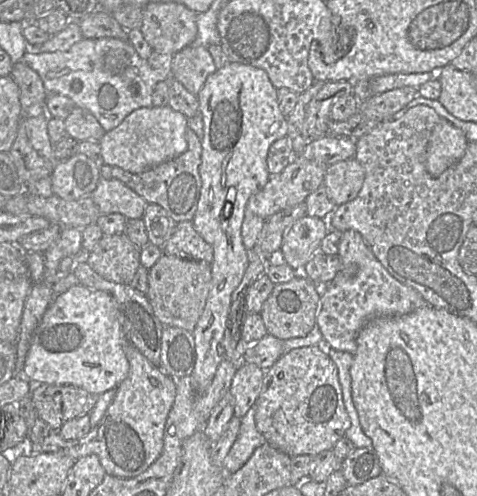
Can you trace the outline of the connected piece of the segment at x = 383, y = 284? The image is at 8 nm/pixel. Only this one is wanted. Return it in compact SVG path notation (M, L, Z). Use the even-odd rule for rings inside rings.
M346 230L339 234L338 256L341 270L326 286L319 286L321 295L316 325L322 333L324 345L354 355L357 336L370 320L409 314L427 305L420 293L399 282L385 269L359 232Z

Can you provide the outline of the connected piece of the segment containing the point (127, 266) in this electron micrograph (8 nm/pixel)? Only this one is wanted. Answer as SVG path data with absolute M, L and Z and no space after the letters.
M125 233L103 236L86 263L106 280L130 285L140 266L140 249Z

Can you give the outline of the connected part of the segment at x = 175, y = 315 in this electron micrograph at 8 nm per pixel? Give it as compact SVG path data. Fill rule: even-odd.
M162 254L148 271L146 296L161 324L192 332L201 316L211 288L211 264Z

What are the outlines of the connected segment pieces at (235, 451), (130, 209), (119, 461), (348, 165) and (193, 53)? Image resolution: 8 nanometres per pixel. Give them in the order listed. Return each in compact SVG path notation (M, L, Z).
M253 405L241 419L237 438L223 461L222 468L225 473L237 472L249 460L255 449L265 443L265 438L256 428Z
M100 178L90 195L101 215L119 213L127 220L141 219L148 203L117 179Z
M129 343L126 346L125 354L130 366L128 376L116 388L112 403L87 436L78 440L65 440L58 432L53 432L41 443L26 443L21 448L21 452L31 454L58 453L69 456L76 461L85 456L96 455L106 474L119 478L134 478L146 471L161 454L165 423L176 396L176 381L167 376L159 367L151 364L137 348Z
M355 158L327 167L322 186L327 197L337 207L355 199L365 179L365 169Z
M185 47L172 57L171 77L198 95L207 77L217 70L208 48Z

